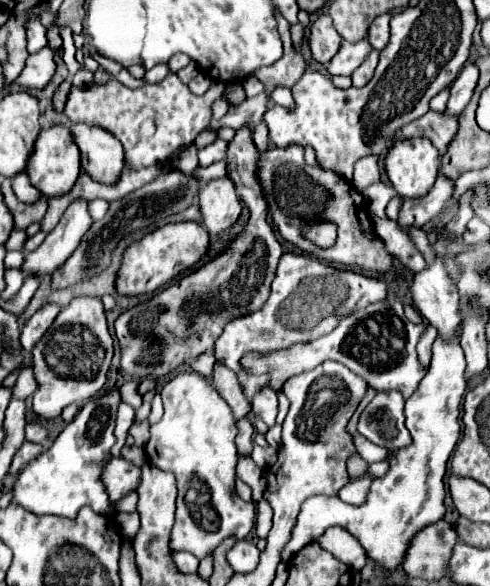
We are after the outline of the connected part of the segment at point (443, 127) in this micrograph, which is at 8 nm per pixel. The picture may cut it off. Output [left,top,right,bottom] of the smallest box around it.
[396,112,458,156]

